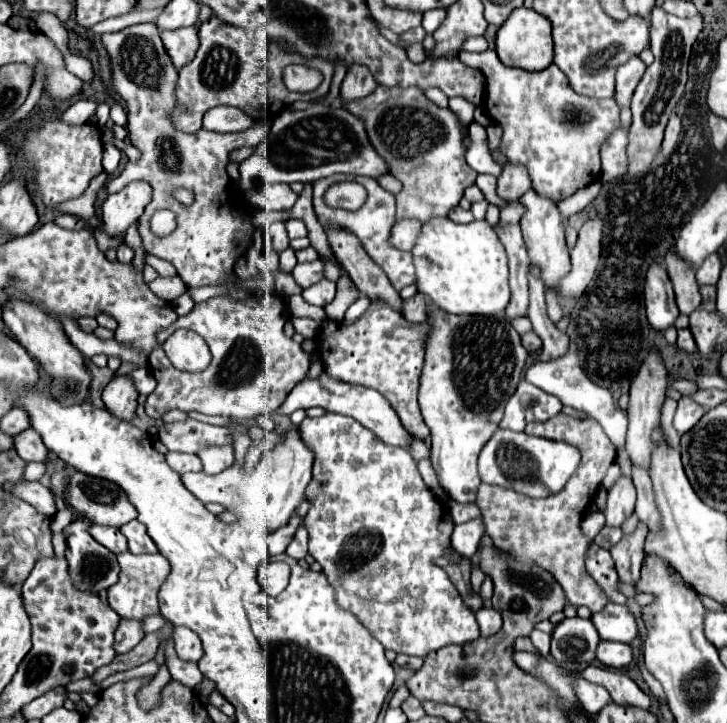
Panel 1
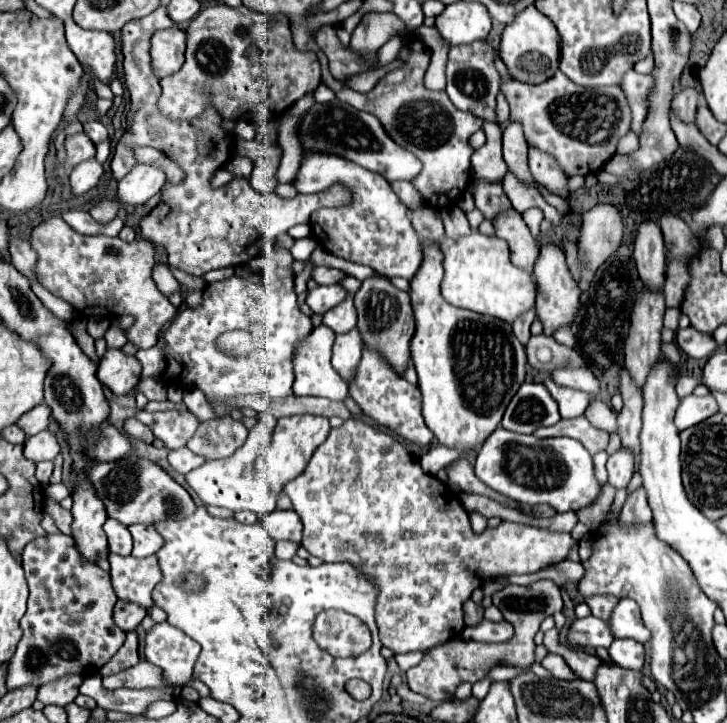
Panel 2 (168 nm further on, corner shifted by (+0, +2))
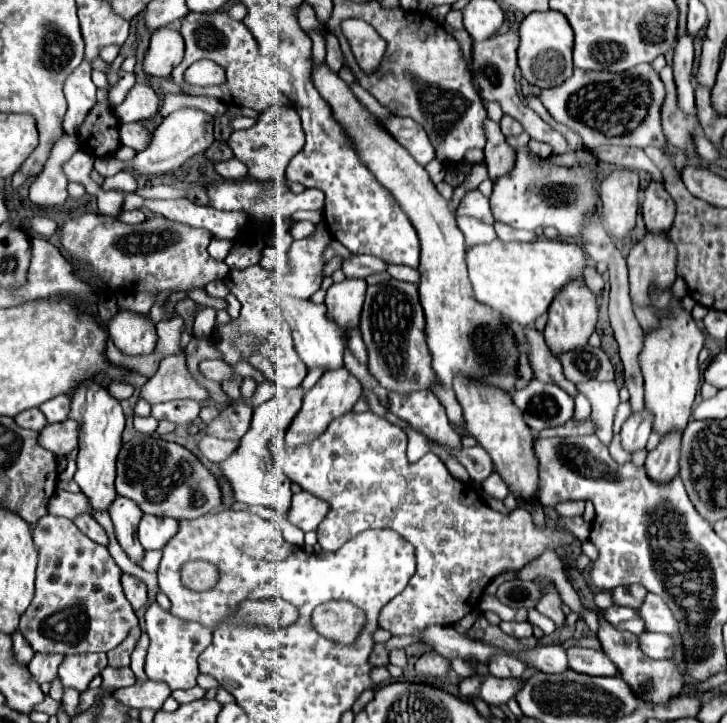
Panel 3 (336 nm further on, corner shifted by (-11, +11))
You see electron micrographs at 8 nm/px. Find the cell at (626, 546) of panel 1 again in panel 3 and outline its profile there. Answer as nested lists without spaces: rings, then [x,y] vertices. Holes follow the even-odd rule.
[[[680,436],[664,440],[658,444],[646,458],[646,474],[656,484],[668,484],[678,474],[678,456],[680,456]]]

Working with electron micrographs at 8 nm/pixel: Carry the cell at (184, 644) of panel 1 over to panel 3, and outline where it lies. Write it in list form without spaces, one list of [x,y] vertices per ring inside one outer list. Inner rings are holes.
[[[156,602],[146,610],[146,632],[150,636],[150,648],[146,656],[146,674],[150,680],[162,680],[172,690],[192,688],[198,678],[198,656],[212,642],[210,628],[204,628],[198,622],[188,622],[182,618],[164,612]]]

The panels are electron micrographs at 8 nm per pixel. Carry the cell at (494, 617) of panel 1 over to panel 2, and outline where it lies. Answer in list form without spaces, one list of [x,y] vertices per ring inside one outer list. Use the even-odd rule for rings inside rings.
[[[483,621],[477,627],[465,627],[461,631],[463,639],[473,639],[473,641],[483,641],[483,643],[505,643],[513,637],[513,625],[509,623],[491,623]]]

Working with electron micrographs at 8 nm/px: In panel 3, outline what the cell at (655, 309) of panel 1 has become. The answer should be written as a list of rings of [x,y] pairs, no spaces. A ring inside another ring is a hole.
[[[650,182],[644,192],[642,202],[642,218],[646,230],[652,234],[666,234],[674,224],[674,200],[666,192],[666,188],[658,182]]]

